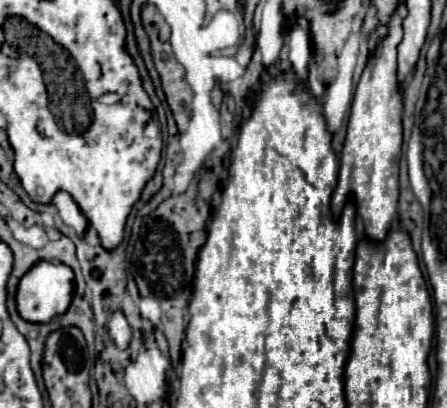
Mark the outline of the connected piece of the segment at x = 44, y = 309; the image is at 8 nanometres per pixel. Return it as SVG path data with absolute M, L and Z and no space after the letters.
M37 262L17 286L17 310L27 322L49 322L55 314L63 314L73 298L73 270L61 262Z

